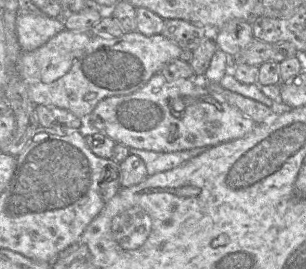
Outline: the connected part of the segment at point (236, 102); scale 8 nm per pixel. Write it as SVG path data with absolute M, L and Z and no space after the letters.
M207 82L206 88L217 101L226 102L227 104L234 106L243 115L252 119L256 124L270 121L279 111L276 108L267 107L260 102L226 90L222 88L220 84L209 84Z

